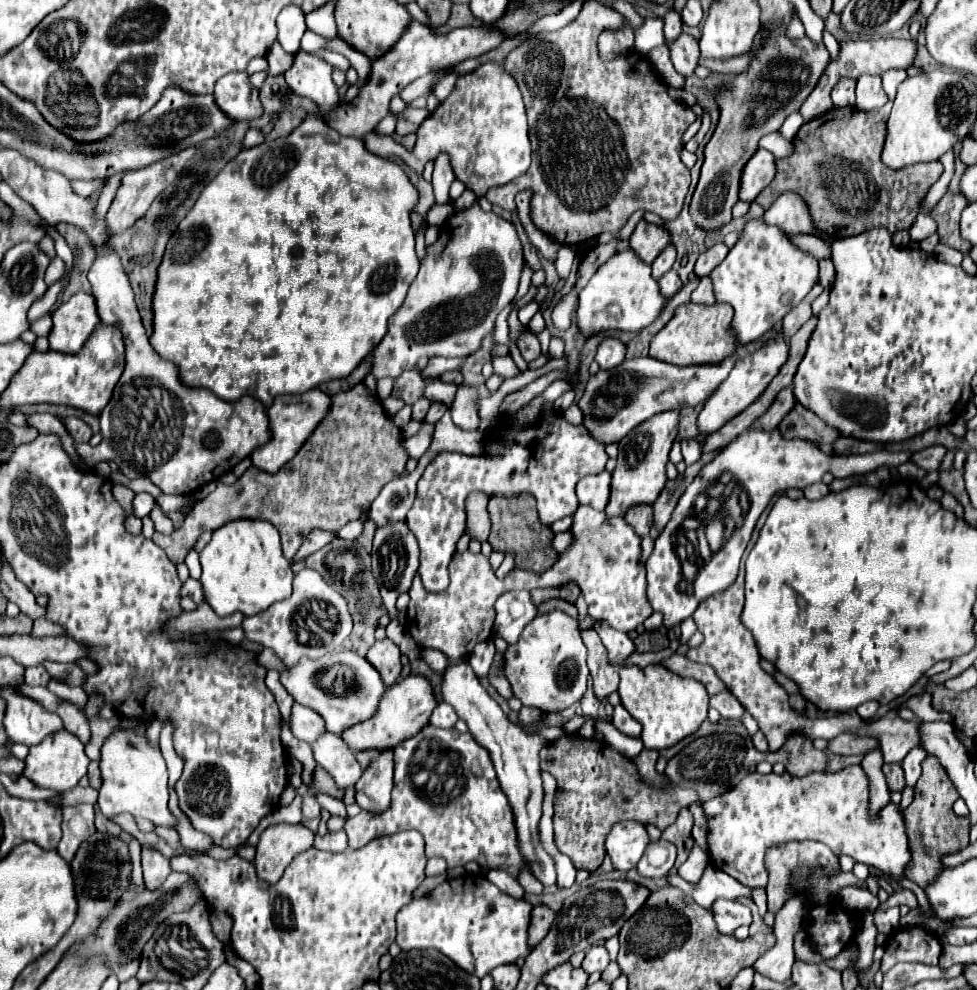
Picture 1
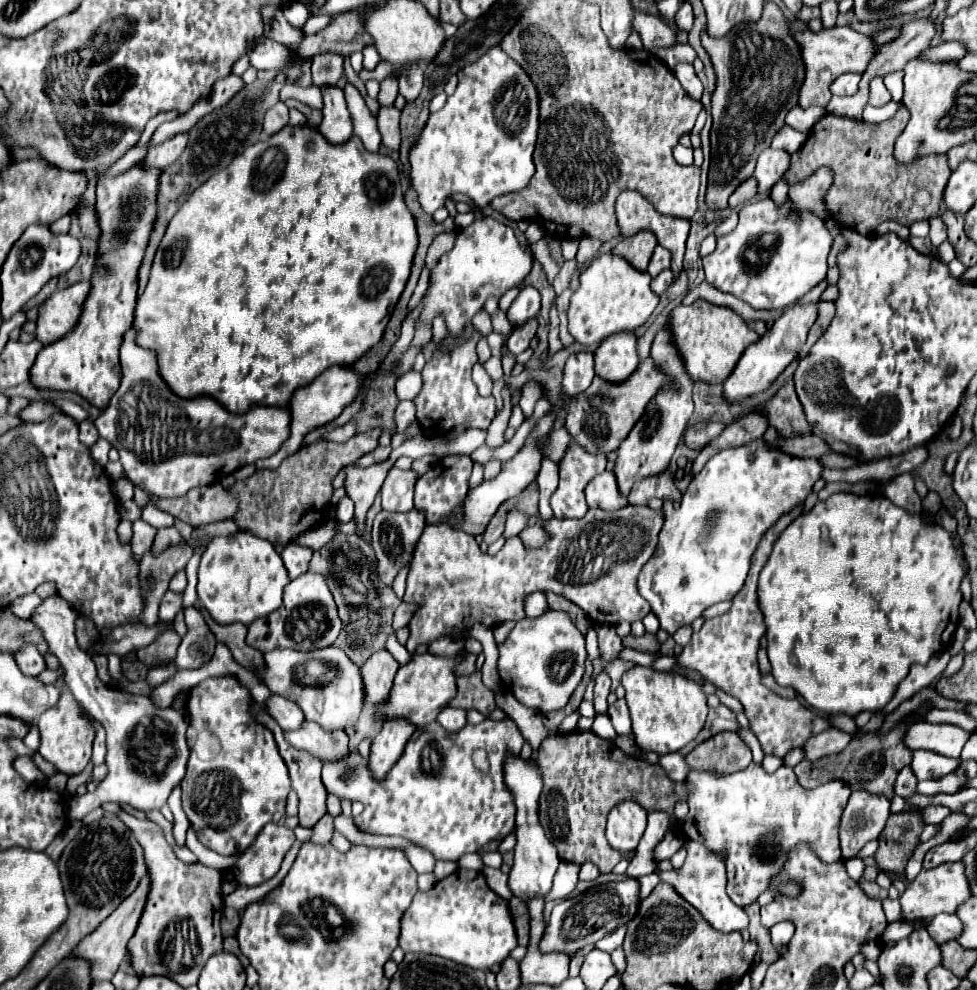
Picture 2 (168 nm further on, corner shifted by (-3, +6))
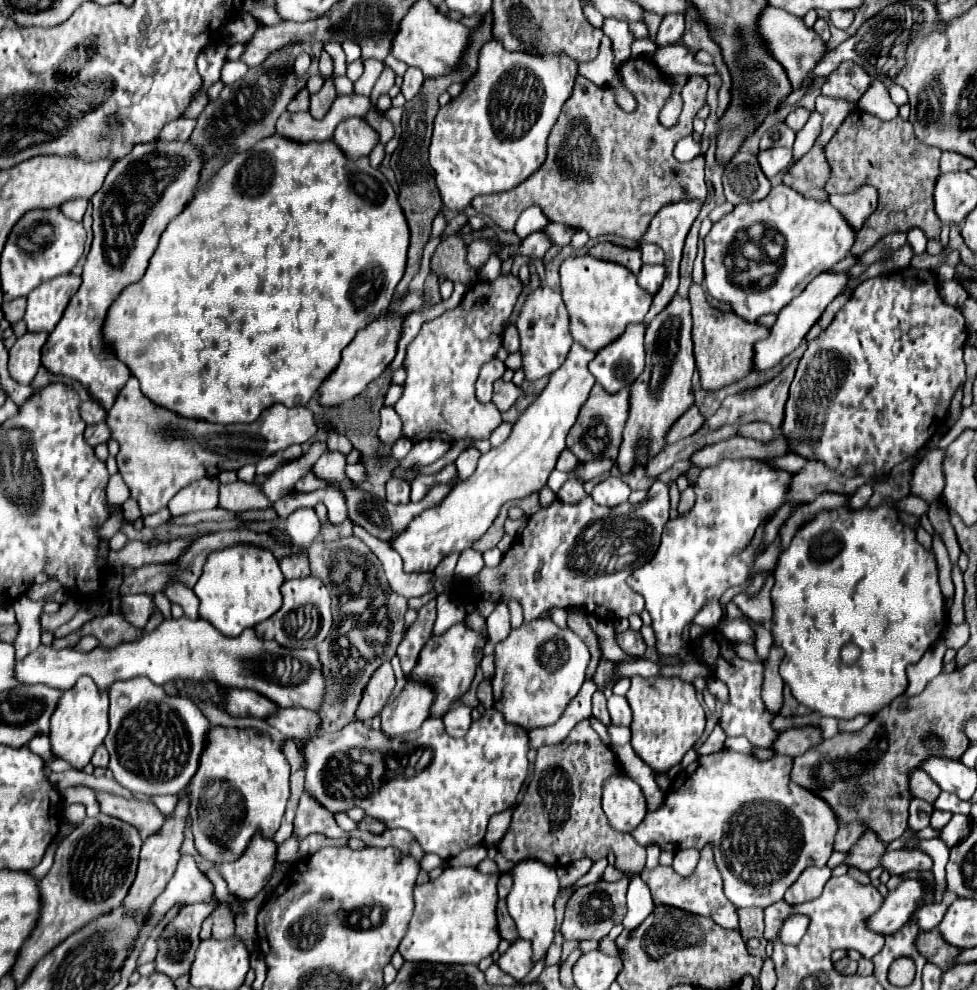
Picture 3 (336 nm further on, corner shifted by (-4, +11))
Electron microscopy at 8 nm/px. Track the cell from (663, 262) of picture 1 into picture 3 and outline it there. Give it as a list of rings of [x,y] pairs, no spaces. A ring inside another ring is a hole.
[[[643,244],[641,252],[643,252],[643,264],[663,264],[665,260],[663,250],[657,244]]]

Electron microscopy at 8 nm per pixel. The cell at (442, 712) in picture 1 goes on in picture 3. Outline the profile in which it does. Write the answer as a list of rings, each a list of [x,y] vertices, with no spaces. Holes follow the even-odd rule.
[[[455,706],[445,716],[447,734],[453,738],[463,738],[471,726],[471,708],[469,706]]]

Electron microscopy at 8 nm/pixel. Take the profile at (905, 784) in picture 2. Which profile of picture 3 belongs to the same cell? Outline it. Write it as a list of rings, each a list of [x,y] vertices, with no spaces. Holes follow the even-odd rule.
[[[915,770],[911,776],[911,792],[915,798],[921,798],[925,802],[935,802],[937,796],[941,794],[941,788],[933,782],[933,778],[923,772],[923,770]]]

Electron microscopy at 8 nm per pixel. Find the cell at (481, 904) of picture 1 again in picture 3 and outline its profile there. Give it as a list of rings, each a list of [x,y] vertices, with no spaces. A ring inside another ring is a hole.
[[[445,868],[435,880],[415,886],[415,910],[407,926],[407,934],[399,944],[399,952],[407,962],[437,962],[437,964],[479,964],[481,958],[491,956],[499,946],[499,932],[495,932],[495,904],[497,904],[497,874],[481,874],[477,868]]]

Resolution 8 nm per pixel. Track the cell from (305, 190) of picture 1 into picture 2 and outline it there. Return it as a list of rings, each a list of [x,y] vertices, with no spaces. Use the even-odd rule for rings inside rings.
[[[286,125],[276,135],[250,145],[250,149],[244,149],[244,153],[234,157],[226,169],[218,171],[204,185],[200,185],[172,217],[154,257],[148,285],[136,305],[134,323],[138,329],[138,345],[158,351],[160,373],[170,389],[174,389],[174,393],[180,397],[210,395],[226,405],[226,409],[232,413],[244,413],[250,403],[286,407],[294,389],[310,385],[332,365],[352,365],[382,339],[390,313],[410,277],[416,247],[416,223],[404,203],[400,167],[390,155],[368,153],[356,135],[342,145],[332,145],[318,129],[312,129],[310,125]],[[308,139],[314,141],[312,149],[306,149]]]

